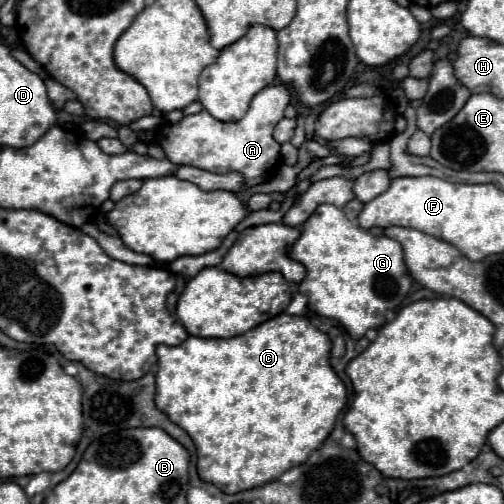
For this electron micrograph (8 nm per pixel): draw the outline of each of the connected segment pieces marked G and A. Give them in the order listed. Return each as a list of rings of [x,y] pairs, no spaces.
[[[319,205],[315,209],[315,213],[305,221],[301,237],[295,241],[289,255],[307,267],[307,277],[301,281],[299,291],[309,297],[309,309],[323,317],[341,321],[353,339],[361,339],[367,329],[379,329],[385,325],[387,313],[401,305],[413,281],[403,261],[403,249],[395,239],[373,235],[371,231],[361,229],[359,225],[351,223],[335,205]]]
[[[283,83],[269,85],[263,91],[259,91],[249,111],[239,121],[219,121],[207,111],[201,111],[197,115],[187,115],[183,121],[167,125],[165,137],[163,131],[159,135],[159,145],[165,149],[167,159],[175,165],[191,165],[213,173],[229,173],[239,171],[245,175],[247,185],[259,185],[263,183],[267,171],[273,167],[273,163],[281,161],[281,145],[273,139],[273,127],[283,119],[285,107],[291,103],[291,91]]]

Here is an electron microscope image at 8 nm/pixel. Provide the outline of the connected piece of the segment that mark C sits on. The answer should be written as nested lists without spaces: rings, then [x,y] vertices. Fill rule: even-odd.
[[[289,313],[271,317],[265,323],[251,329],[249,333],[231,337],[231,339],[201,339],[201,337],[189,335],[181,345],[157,347],[157,357],[159,357],[157,365],[159,367],[157,367],[155,405],[163,413],[167,413],[173,423],[177,423],[181,429],[185,429],[191,435],[191,439],[195,441],[197,457],[199,457],[197,469],[199,469],[199,475],[203,481],[211,481],[225,493],[239,493],[245,489],[253,489],[253,487],[265,485],[269,481],[275,481],[281,473],[289,471],[295,465],[305,463],[307,457],[311,455],[311,451],[315,451],[333,431],[335,419],[347,403],[347,389],[345,389],[345,383],[337,377],[337,373],[333,371],[333,367],[329,363],[329,351],[331,351],[331,339],[325,333],[321,333],[307,317],[297,317],[297,315],[289,315]]]

